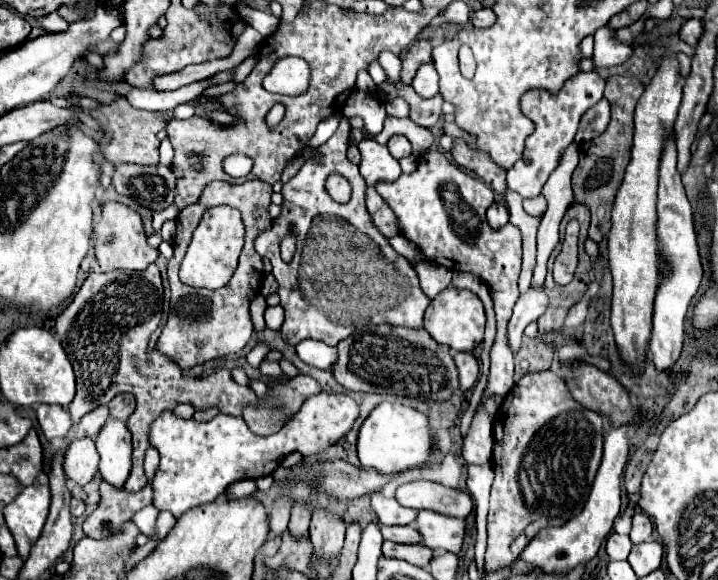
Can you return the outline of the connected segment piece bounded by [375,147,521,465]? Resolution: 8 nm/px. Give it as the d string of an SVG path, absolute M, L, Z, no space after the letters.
M437 147L421 155L413 173L401 173L397 181L377 181L375 191L393 209L397 217L399 233L415 243L421 255L451 271L465 271L481 277L491 293L497 335L491 349L491 371L483 391L483 399L473 415L471 427L463 439L465 463L483 465L491 457L493 447L493 415L485 407L485 399L491 395L505 395L513 387L513 353L507 345L507 321L511 309L519 297L519 271L521 271L521 233L515 225L491 229L485 211L493 203L493 189L481 179L465 173L457 163L449 161Z

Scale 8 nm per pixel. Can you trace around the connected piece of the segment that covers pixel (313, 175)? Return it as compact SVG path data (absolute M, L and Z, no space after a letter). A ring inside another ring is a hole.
M341 117L333 137L313 157L305 157L297 175L283 185L281 215L253 241L257 253L269 257L273 265L271 273L279 283L277 293L285 309L281 335L289 345L297 345L303 339L337 345L357 327L369 323L419 329L431 301L421 291L413 265L391 249L367 213L365 179L359 175L359 167L347 159L349 131L347 119ZM331 173L339 173L351 183L353 195L347 205L329 197L325 179ZM289 229L297 235L297 253L291 263L281 263L279 241Z

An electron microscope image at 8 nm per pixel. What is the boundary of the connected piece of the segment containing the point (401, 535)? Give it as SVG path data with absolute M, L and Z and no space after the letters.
M381 525L381 533L383 533L383 539L393 543L409 543L409 545L421 543L421 533L413 525L403 525L403 527Z

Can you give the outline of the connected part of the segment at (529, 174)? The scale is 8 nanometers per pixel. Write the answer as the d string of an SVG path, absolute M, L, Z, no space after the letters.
M581 71L571 79L567 79L557 93L551 93L547 89L533 89L521 97L521 111L535 123L535 133L525 139L523 157L507 171L509 189L517 191L523 199L533 199L541 193L545 181L557 167L563 149L569 143L573 143L581 115L603 99L603 89L605 89L605 79L601 79L597 71L589 73Z

